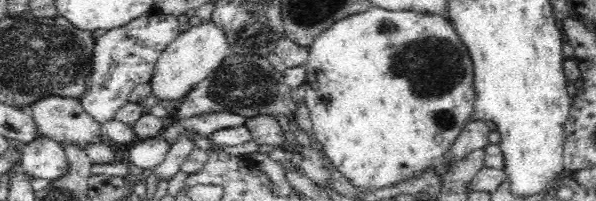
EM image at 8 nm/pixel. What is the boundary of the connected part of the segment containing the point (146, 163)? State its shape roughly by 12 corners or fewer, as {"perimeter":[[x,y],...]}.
{"perimeter":[[161,136],[122,148],[122,160],[153,169],[166,158],[170,142]]}

